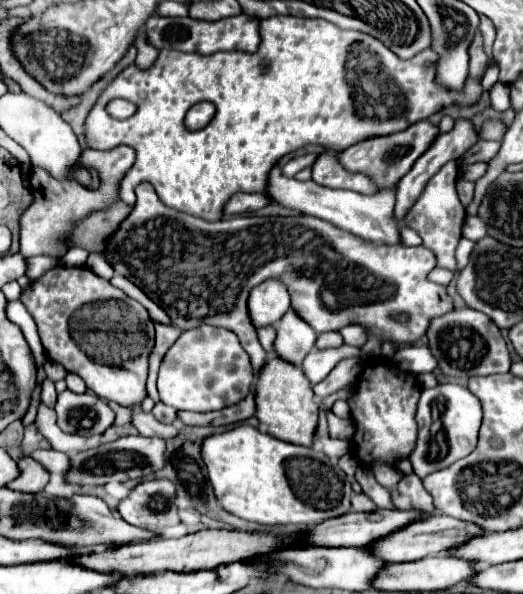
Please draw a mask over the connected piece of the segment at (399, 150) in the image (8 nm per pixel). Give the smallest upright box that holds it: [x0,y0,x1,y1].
[338,121,438,191]

